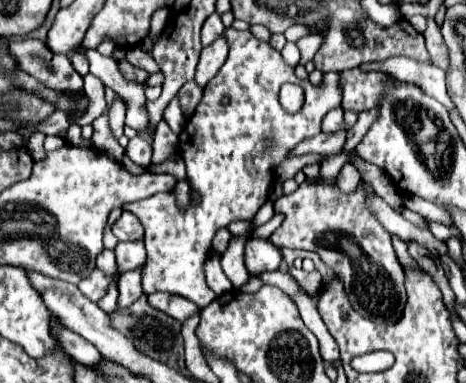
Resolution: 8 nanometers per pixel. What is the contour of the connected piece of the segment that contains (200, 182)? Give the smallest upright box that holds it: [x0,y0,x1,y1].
[124,31,340,307]

